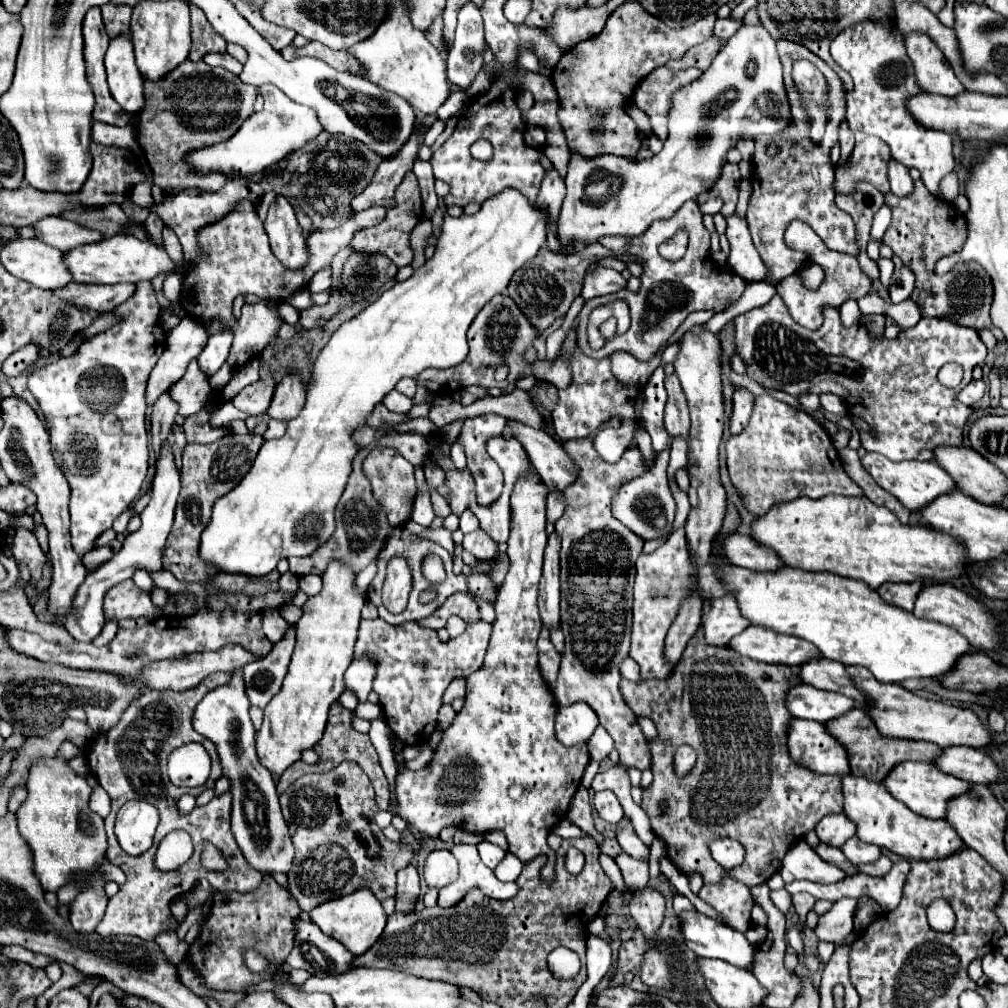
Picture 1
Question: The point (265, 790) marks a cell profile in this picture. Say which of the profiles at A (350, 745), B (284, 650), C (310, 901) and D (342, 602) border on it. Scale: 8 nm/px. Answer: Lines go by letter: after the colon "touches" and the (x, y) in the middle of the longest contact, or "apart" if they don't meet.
A: touches (276, 789)
B: touches (245, 687)
C: touches (288, 833)
D: touches (258, 757)

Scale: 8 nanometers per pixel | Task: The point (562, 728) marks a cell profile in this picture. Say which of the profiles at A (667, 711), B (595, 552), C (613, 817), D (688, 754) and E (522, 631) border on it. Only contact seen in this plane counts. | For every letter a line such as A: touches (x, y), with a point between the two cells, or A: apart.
A: apart
B: touches (587, 704)
C: apart
D: apart
E: touches (556, 736)

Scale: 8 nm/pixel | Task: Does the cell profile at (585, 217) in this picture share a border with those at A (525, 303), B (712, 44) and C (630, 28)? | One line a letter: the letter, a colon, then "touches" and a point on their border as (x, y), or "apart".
A: touches (589, 245)
B: touches (712, 60)
C: touches (603, 155)

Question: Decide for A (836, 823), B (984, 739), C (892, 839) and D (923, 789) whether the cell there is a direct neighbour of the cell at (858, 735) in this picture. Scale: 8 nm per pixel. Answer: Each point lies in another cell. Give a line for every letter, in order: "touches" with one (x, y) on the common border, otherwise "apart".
A: apart
B: touches (899, 737)
C: touches (866, 778)
D: touches (907, 761)

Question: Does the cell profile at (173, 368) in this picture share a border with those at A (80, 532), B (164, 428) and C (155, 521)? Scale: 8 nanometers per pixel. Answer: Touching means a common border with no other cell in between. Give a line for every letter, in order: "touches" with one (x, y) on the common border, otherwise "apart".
A: touches (152, 370)
B: touches (157, 399)
C: apart

